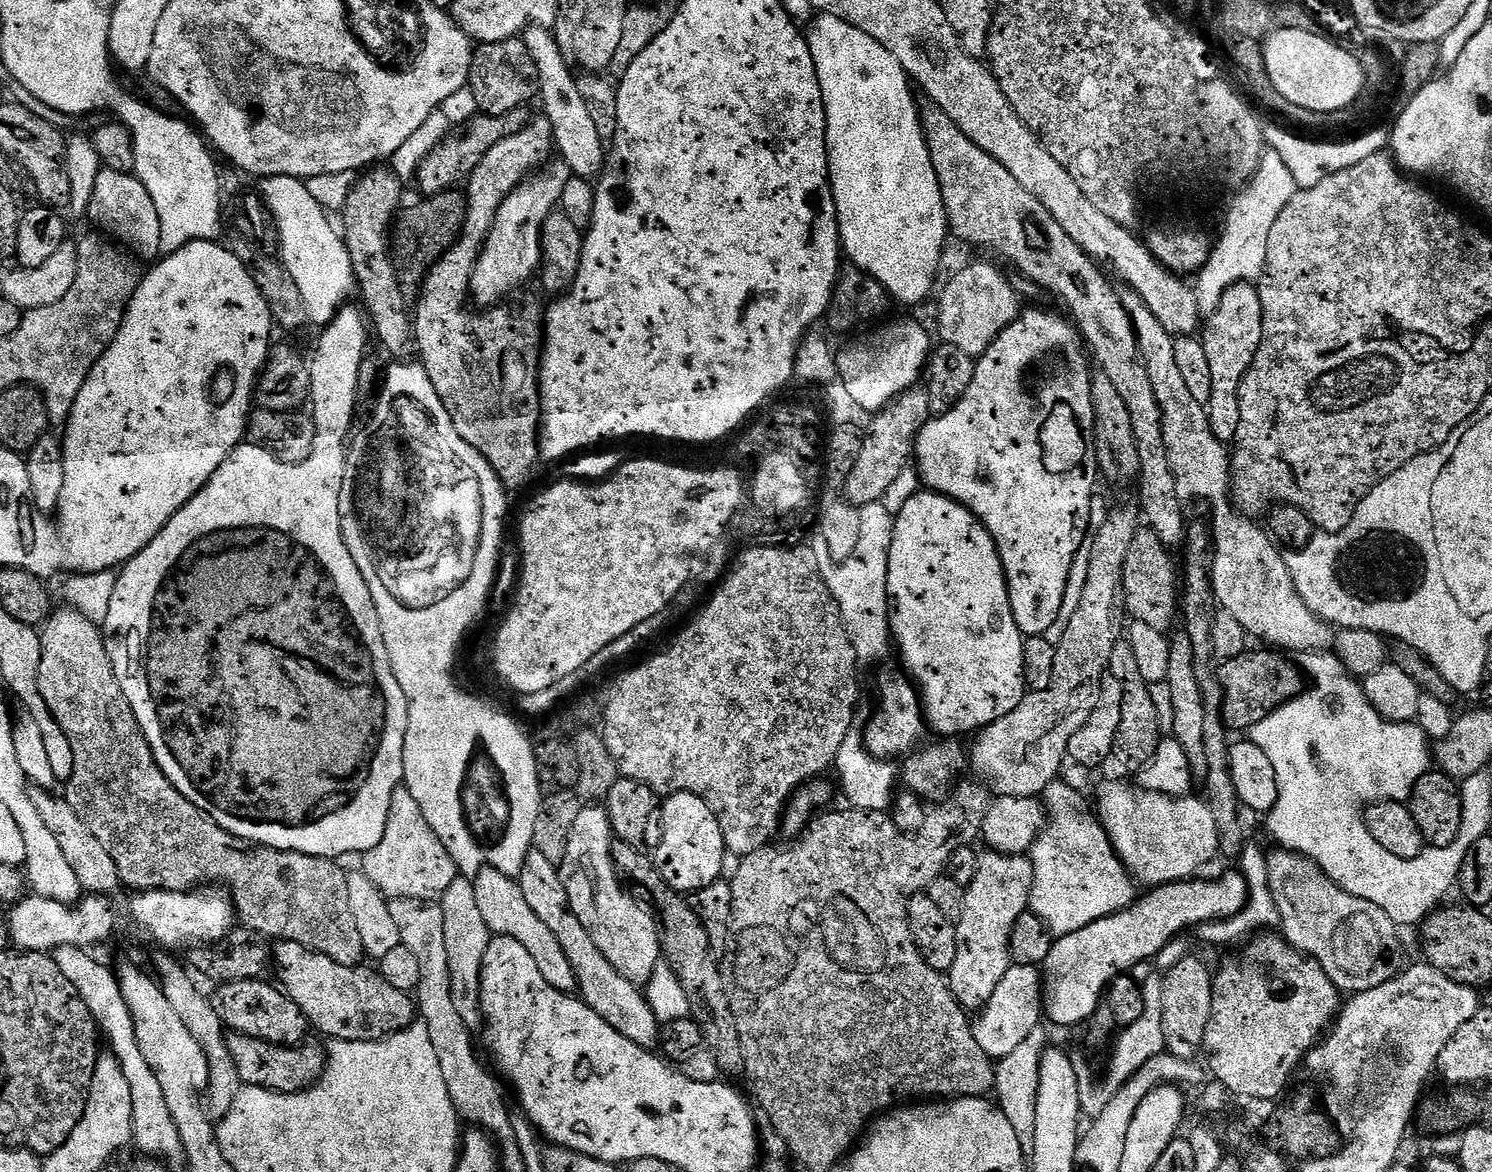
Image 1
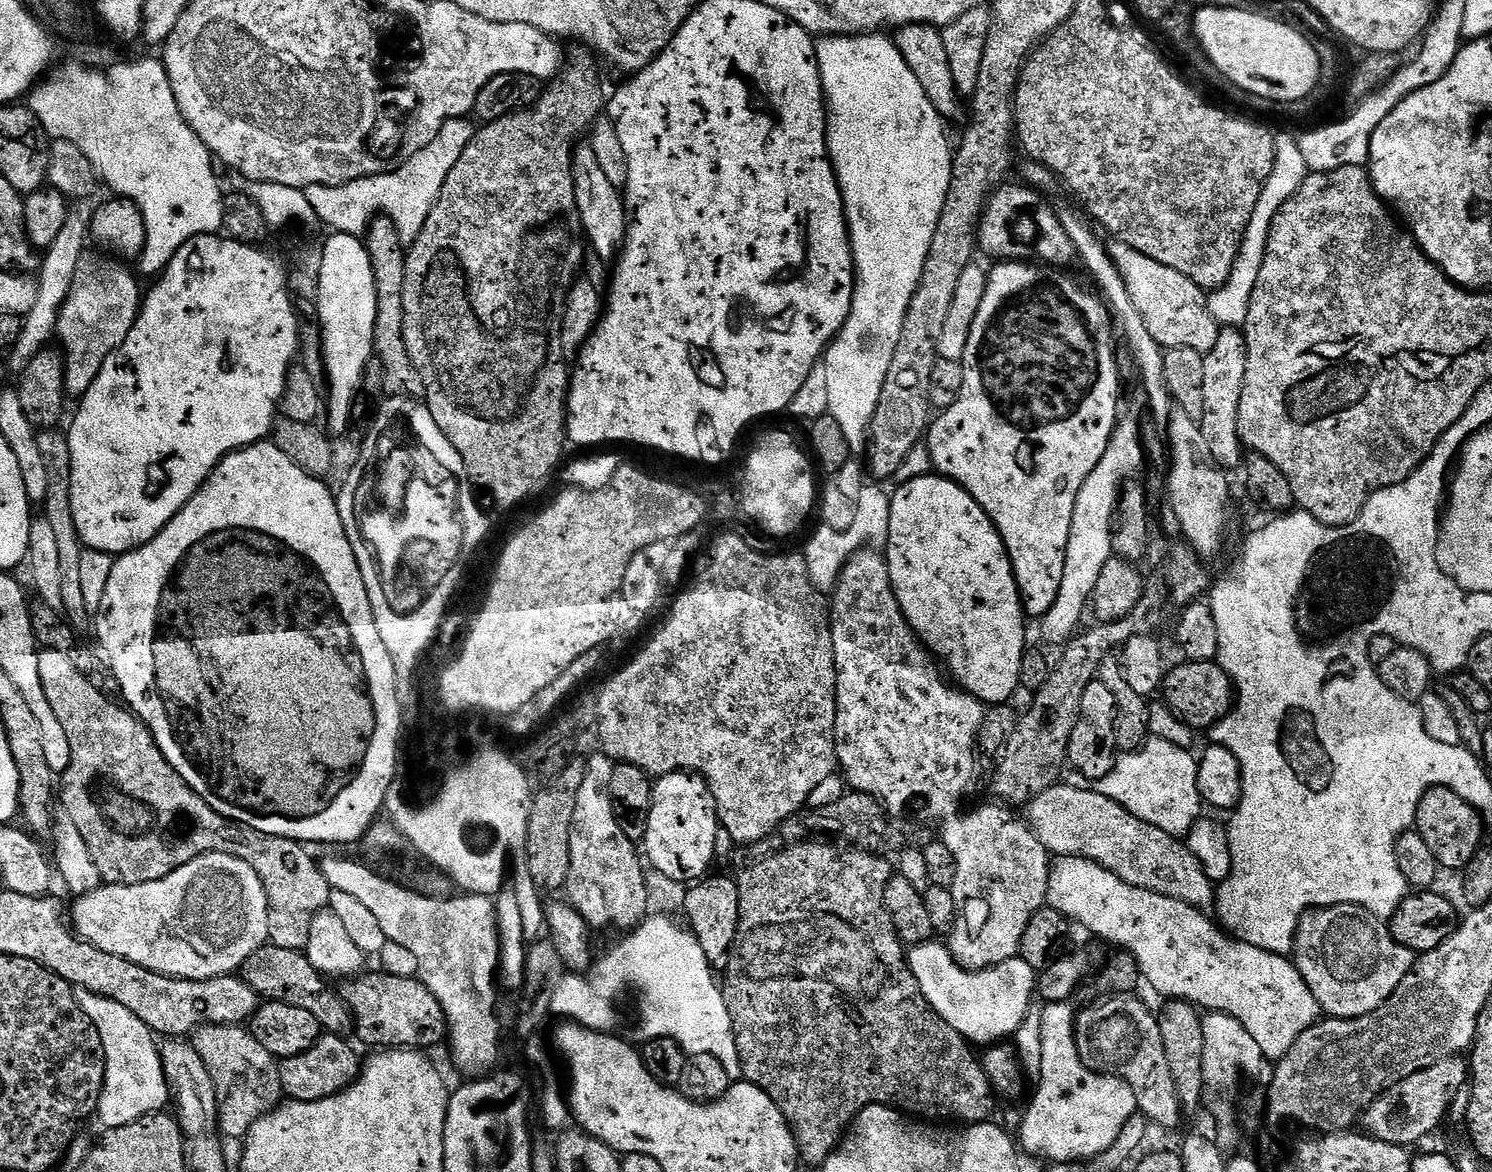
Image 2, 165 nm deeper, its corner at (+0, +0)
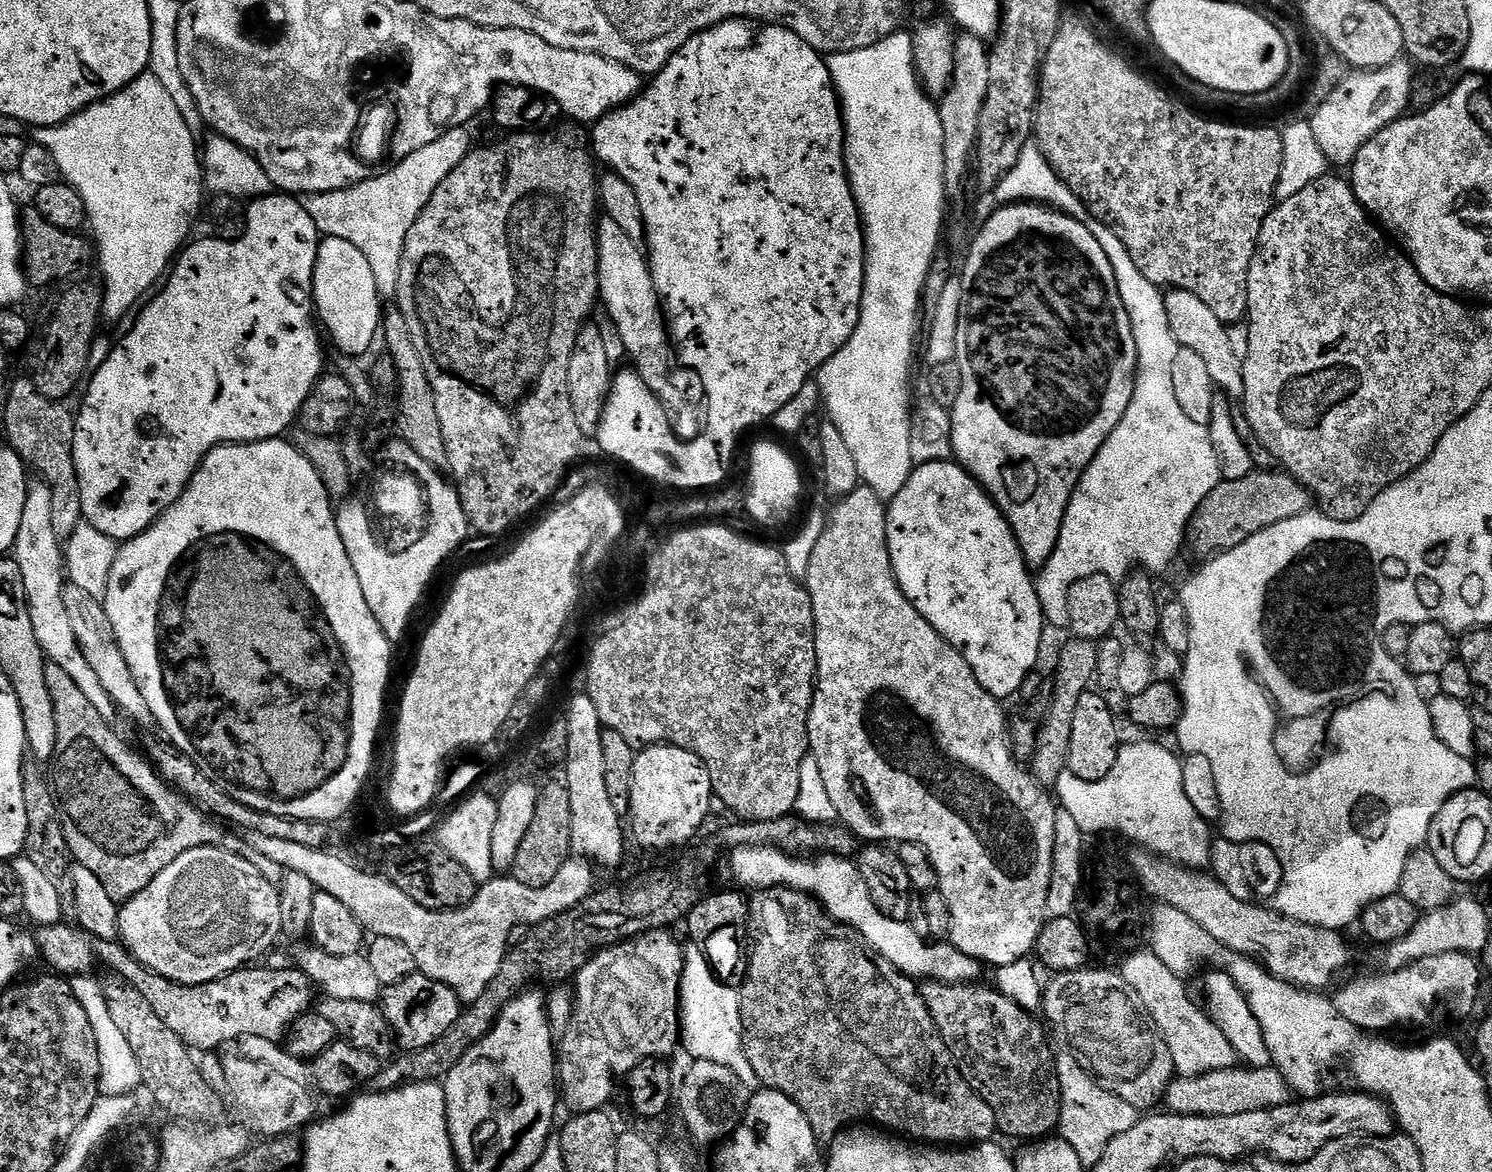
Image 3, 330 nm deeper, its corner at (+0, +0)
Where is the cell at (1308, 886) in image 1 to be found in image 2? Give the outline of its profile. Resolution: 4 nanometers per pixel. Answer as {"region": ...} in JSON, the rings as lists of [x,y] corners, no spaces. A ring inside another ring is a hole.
{"region":[[[1360,904],[1311,908],[1296,931],[1294,963],[1320,1003],[1321,1013],[1349,1020],[1378,1010],[1398,990],[1402,978],[1415,969],[1417,953],[1397,944],[1389,925]]]}

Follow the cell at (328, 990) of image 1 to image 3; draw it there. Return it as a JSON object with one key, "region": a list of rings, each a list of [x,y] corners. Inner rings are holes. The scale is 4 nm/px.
{"region":[[[417,974],[397,984],[389,984],[382,992],[384,1017],[390,1022],[396,1033],[397,1045],[404,1052],[422,1050],[430,1046],[430,1042],[438,1042],[454,1022],[458,1022],[462,1011],[462,1001],[450,986],[438,982],[434,978]]]}

